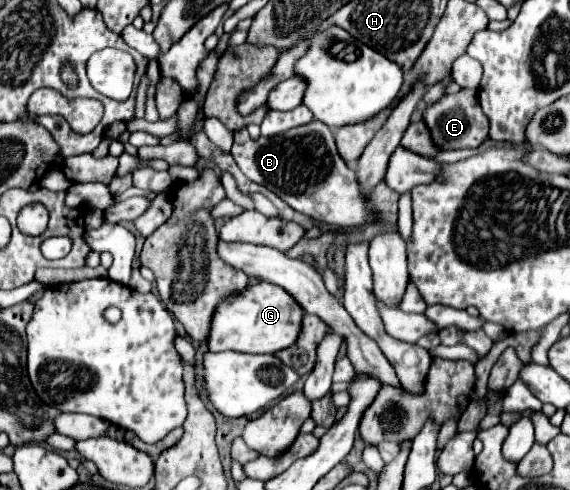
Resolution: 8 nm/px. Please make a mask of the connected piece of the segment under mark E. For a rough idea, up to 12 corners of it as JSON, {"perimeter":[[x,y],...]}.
{"perimeter":[[476,90],[448,94],[424,110],[440,150],[476,148],[488,118]]}

